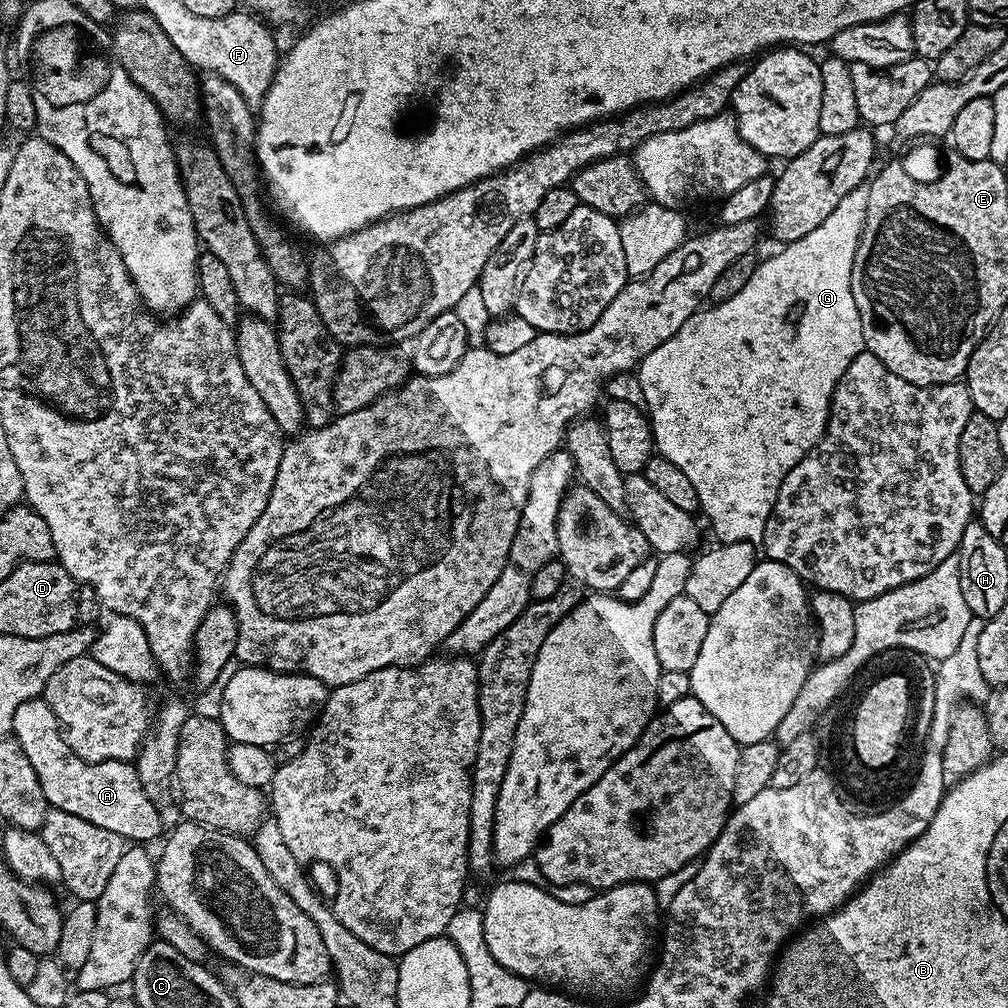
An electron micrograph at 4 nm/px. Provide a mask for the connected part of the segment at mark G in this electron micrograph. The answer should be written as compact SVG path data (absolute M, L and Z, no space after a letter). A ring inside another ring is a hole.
M861 186L850 190L850 194L846 194L846 198L842 198L842 202L838 202L838 206L834 206L830 218L826 218L826 222L822 222L822 226L810 230L810 234L806 234L806 238L798 238L798 242L783 245L779 249L781 252L774 253L769 260L761 259L757 263L754 274L750 274L750 285L758 286L760 284L760 305L756 308L756 333L753 336L751 330L748 329L747 322L740 320L740 312L744 312L748 308L748 295L750 294L748 288L743 288L738 290L738 294L734 294L734 298L713 303L708 306L712 308L705 307L696 315L691 316L682 326L682 330L678 330L678 334L674 334L674 338L662 342L662 346L658 346L658 350L646 354L646 358L638 365L642 394L646 394L646 415L652 421L652 441L656 443L656 452L670 462L674 462L674 466L678 466L678 470L682 470L682 474L686 474L686 478L690 478L694 490L698 490L700 512L708 519L713 534L717 536L715 539L721 544L750 542L757 546L763 545L766 522L774 510L776 495L786 478L786 474L790 474L790 470L794 470L794 466L798 466L798 462L824 435L824 430L828 426L828 407L832 405L832 395L836 389L836 383L840 381L846 366L850 366L852 359L859 352L865 351L864 339L862 338L862 318L858 314L858 306L854 302L854 294L852 293L852 267L854 266L856 247L866 222L867 201L867 187ZM660 420L708 420L708 424L663 424Z

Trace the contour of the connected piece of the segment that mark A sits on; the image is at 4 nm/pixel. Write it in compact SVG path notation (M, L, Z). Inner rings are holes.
M44 699L27 700L14 710L11 735L26 750L26 758L30 758L38 782L42 782L42 794L46 794L51 807L78 814L78 818L120 835L125 842L152 840L162 832L158 812L142 790L135 763L107 760L95 764L78 758L66 746L58 718L54 718L54 710L48 708Z

